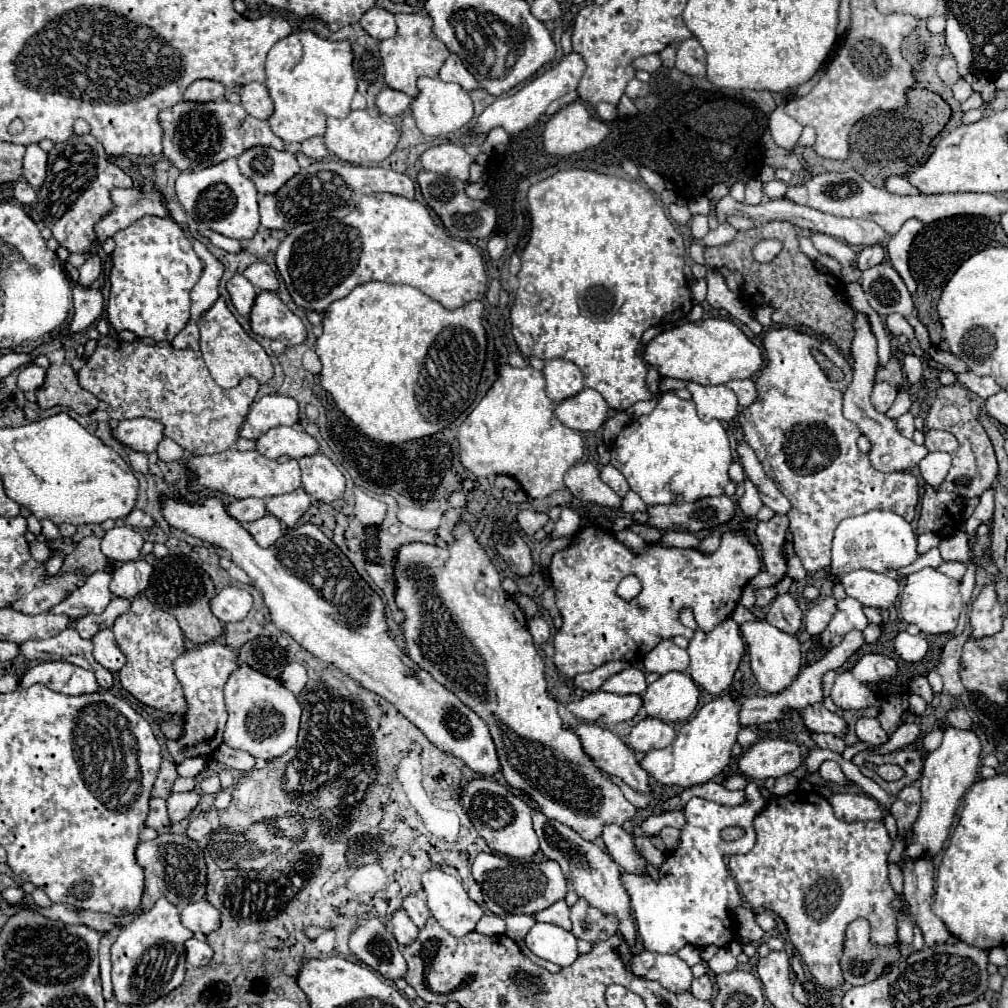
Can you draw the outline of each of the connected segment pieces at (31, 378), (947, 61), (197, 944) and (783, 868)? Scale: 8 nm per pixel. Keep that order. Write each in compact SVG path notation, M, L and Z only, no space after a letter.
M27 364L21 368L19 376L17 376L17 384L23 392L35 392L45 380L45 368L37 366L37 364Z
M943 56L943 58L939 60L939 64L937 64L937 74L939 74L939 78L941 78L947 86L953 86L953 84L959 80L955 58Z
M189 938L189 942L185 942L185 952L187 952L187 962L191 966L203 966L213 956L211 946L203 940L197 940L197 938Z
M793 790L781 798L769 798L765 808L757 814L755 822L757 842L747 854L729 856L731 876L739 884L747 902L753 908L767 908L779 914L785 924L789 938L807 970L811 972L811 980L821 990L833 990L843 980L843 970L839 966L845 928L857 920L867 918L873 930L873 942L879 946L897 942L897 920L891 910L891 900L895 896L889 878L887 878L887 856L891 852L893 840L887 834L883 820L871 822L845 822L833 816L831 804L827 798L817 794L815 790Z

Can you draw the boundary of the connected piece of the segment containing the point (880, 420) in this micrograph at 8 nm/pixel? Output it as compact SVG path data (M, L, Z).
M857 314L857 320L855 320L855 340L851 346L851 356L853 356L853 382L849 384L849 388L845 392L843 414L847 420L857 424L861 434L865 434L869 438L869 442L871 442L871 450L869 450L871 466L875 470L881 470L881 472L901 472L901 470L909 470L909 468L917 466L927 456L927 448L917 446L913 440L901 436L901 432L895 428L895 422L891 418L887 418L885 414L877 412L869 400L873 384L875 384L873 378L875 378L875 368L877 368L879 360L877 360L877 340L869 328L867 318L861 314Z

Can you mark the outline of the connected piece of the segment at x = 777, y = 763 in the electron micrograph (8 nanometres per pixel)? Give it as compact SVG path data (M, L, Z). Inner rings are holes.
M759 740L743 752L739 768L753 780L779 778L795 772L801 766L801 750L789 740Z

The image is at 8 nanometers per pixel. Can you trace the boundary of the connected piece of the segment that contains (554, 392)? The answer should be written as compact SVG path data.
M549 360L543 368L545 380L547 380L547 394L555 404L561 404L563 400L579 394L583 386L583 374L581 370L567 360Z

